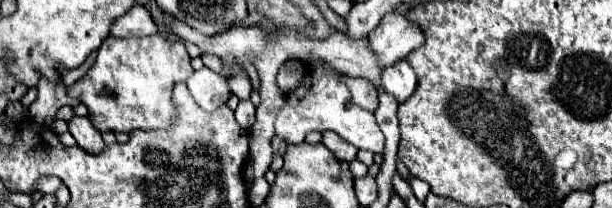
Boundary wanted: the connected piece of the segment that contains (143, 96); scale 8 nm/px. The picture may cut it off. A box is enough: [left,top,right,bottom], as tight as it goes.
[69,34,193,132]

